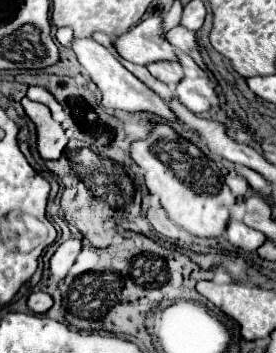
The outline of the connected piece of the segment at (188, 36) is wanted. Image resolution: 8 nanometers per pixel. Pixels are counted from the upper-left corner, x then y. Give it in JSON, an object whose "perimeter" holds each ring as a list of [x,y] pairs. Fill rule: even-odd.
{"perimeter":[[[176,28],[176,30],[170,30],[170,32],[166,34],[166,40],[168,40],[174,48],[178,48],[178,50],[190,54],[190,56],[194,58],[194,62],[196,62],[202,70],[206,70],[206,66],[204,66],[204,62],[202,62],[202,58],[200,58],[200,50],[198,50],[198,46],[196,46],[194,32],[190,32],[190,30],[186,30],[186,28]]]}

